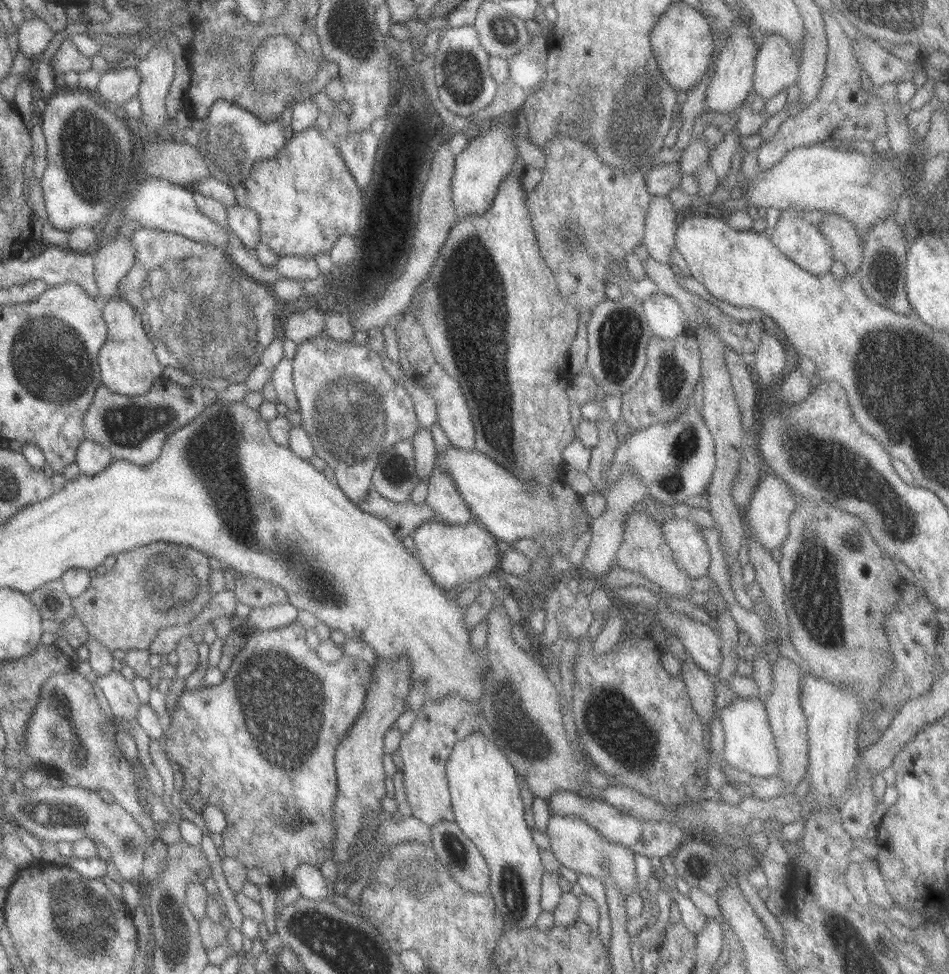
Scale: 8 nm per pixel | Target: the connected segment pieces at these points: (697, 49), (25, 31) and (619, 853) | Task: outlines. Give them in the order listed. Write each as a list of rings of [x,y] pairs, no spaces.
[[[680,1],[671,2],[657,19],[649,33],[649,44],[663,80],[677,92],[687,92],[703,80],[714,48],[706,18]]]
[[[33,14],[31,18],[24,18],[21,24],[14,27],[13,33],[18,51],[31,60],[31,57],[40,56],[44,52],[55,32],[43,19]]]
[[[551,814],[543,832],[548,838],[551,854],[561,866],[572,870],[576,874],[598,879],[601,882],[601,871],[613,881],[623,898],[637,893],[634,870],[634,852],[621,844],[606,841],[594,828],[591,828],[582,818],[574,814]]]

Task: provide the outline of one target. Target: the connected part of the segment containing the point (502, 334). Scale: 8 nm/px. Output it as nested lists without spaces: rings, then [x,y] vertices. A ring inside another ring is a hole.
[[[518,159],[515,160],[515,167],[511,167],[506,177],[503,177],[502,181],[497,185],[496,194],[489,209],[483,214],[474,214],[473,216],[468,214],[464,218],[459,218],[457,225],[449,229],[441,248],[438,250],[437,258],[433,261],[424,280],[416,287],[409,308],[415,315],[418,324],[422,326],[423,334],[428,340],[434,359],[451,378],[454,378],[459,383],[461,394],[465,398],[467,410],[469,410],[471,423],[473,424],[474,450],[481,452],[481,454],[493,460],[495,464],[499,464],[503,470],[507,470],[511,476],[515,476],[515,479],[532,485],[543,485],[549,489],[551,481],[569,477],[569,472],[564,466],[561,454],[563,448],[575,438],[576,412],[569,400],[567,400],[565,390],[572,377],[567,366],[567,349],[575,336],[578,317],[574,308],[566,301],[566,298],[561,298],[555,284],[554,274],[539,254],[538,241],[535,240],[530,214],[527,206],[525,206],[526,190],[522,187],[522,182],[520,181],[523,167],[524,163]]]

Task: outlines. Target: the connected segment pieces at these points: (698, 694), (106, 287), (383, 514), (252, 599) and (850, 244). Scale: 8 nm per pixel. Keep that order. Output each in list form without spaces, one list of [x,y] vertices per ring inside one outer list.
[[[686,654],[685,663],[680,668],[678,674],[686,686],[690,707],[697,718],[707,726],[714,716],[717,716],[717,709],[713,706],[715,684],[712,676],[697,668]]]
[[[128,238],[100,242],[99,250],[92,256],[93,280],[100,294],[100,305],[109,297],[117,297],[116,286],[127,274],[134,258],[135,249]]]
[[[371,487],[357,506],[365,514],[382,519],[398,540],[409,537],[421,524],[436,520],[435,513],[424,502],[415,504],[407,499],[395,504],[381,498]]]
[[[235,573],[232,592],[238,602],[250,609],[267,608],[288,602],[286,594],[280,588],[254,578],[243,578],[238,573]]]
[[[827,213],[817,225],[818,231],[830,244],[831,258],[843,265],[849,274],[855,274],[862,259],[862,245],[850,222]]]

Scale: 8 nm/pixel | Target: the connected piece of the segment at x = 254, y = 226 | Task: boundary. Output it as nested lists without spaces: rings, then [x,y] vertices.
[[[235,204],[226,209],[226,230],[232,232],[245,248],[255,249],[259,242],[258,218],[252,210]]]

